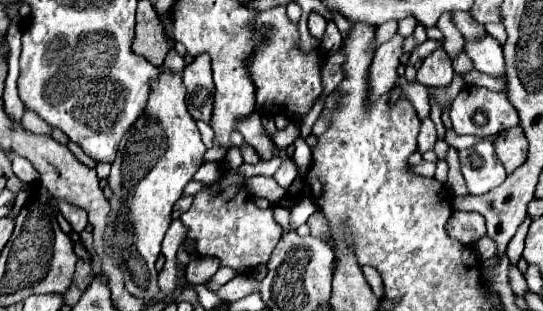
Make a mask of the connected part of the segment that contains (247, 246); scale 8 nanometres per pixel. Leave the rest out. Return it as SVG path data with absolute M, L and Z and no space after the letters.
M206 184L198 194L194 194L190 210L180 216L180 222L188 230L186 240L194 242L196 252L200 256L214 256L220 260L220 266L224 266L218 268L218 272L206 282L206 288L212 292L216 292L234 276L248 274L256 266L266 264L270 260L274 246L282 238L282 228L274 220L272 212L258 208L256 204L252 204L248 196L248 190L240 184L220 190L214 190L212 184Z

